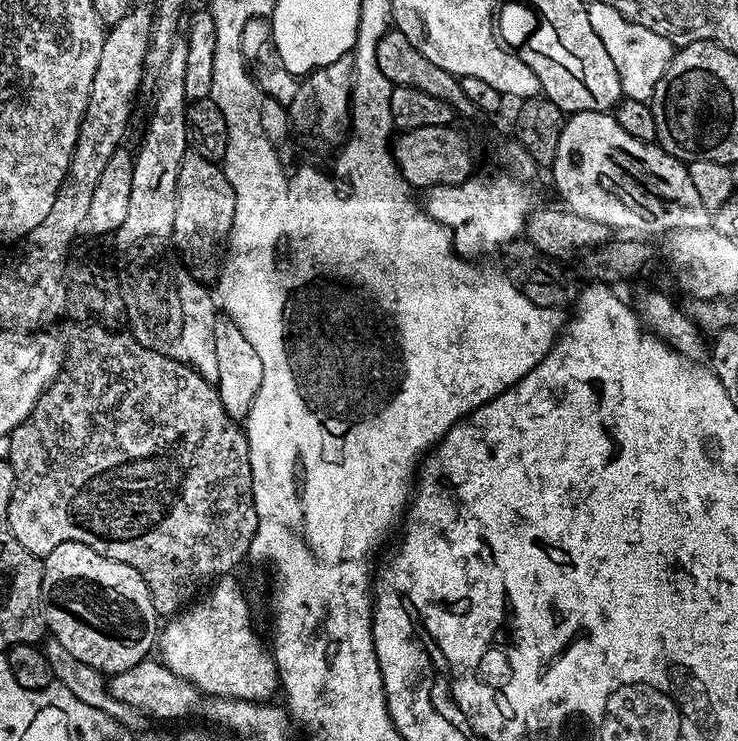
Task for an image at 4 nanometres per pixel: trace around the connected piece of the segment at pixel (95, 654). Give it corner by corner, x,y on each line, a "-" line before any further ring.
69,540
62,542
62,546
54,546
43,562
40,605
44,607
44,623
51,639
62,642
78,662
86,662
86,666
94,666
94,670
105,674
130,670
138,662
149,659
151,652
148,651
151,648
153,651
158,640
158,617
146,582
134,566
114,562
90,550
90,546
82,546
82,542

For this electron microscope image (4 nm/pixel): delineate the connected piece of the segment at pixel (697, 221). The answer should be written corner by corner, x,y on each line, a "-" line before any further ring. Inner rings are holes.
574,112
571,113
564,121
564,129
562,130
562,138
558,138
558,154
554,158
554,162
550,165
552,172
552,180
556,183
556,192
561,196
563,207
568,211
578,214
582,218
592,220
596,224
602,224
609,230
621,228
624,234
639,234
644,238
652,238
648,236
659,237
661,234
670,232
681,232
682,230
698,230
699,228
709,227
710,209
702,206
702,198
698,198
698,190
694,187
694,182
690,182
690,174
688,173
688,165
685,161
676,159
669,152
664,151
659,144
653,142
647,144
638,138
630,138
630,134
626,134
626,130
622,130
622,126
618,126
615,115
607,112

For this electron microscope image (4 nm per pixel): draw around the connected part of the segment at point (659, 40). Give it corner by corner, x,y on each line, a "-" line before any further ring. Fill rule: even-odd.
603,2
589,3
588,17
590,26
594,26
594,34
602,38
602,46
606,46
606,54
610,54
614,62
614,70
618,70
621,93
635,100
651,101
662,74
666,74
666,66
670,66
674,45
662,38
662,34
654,34
654,30
630,22
618,14
614,6
606,6

